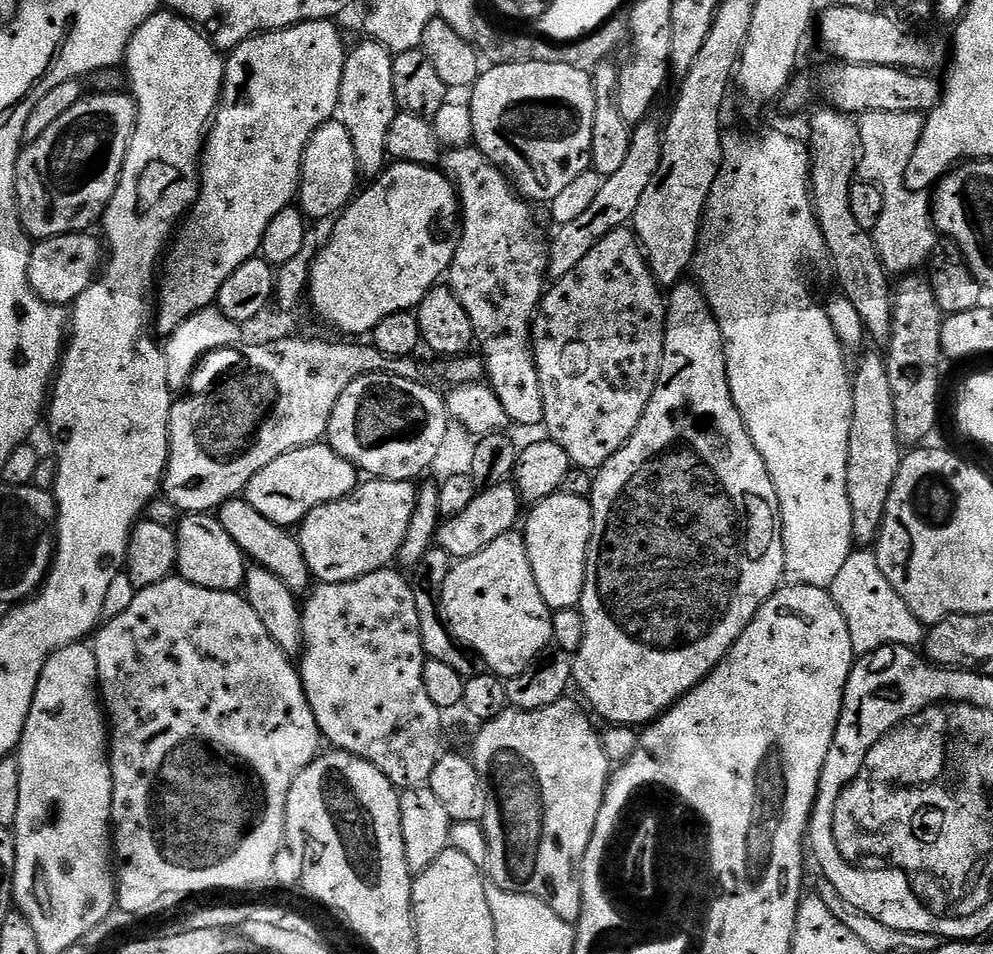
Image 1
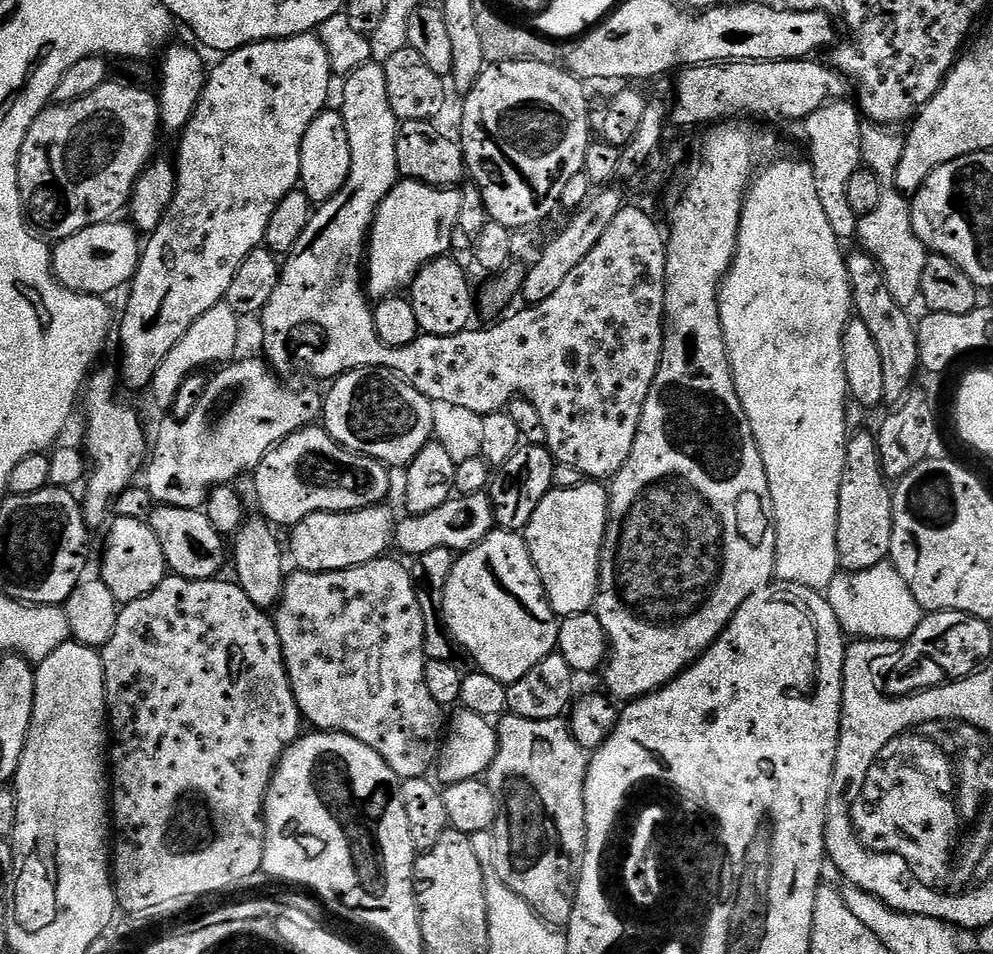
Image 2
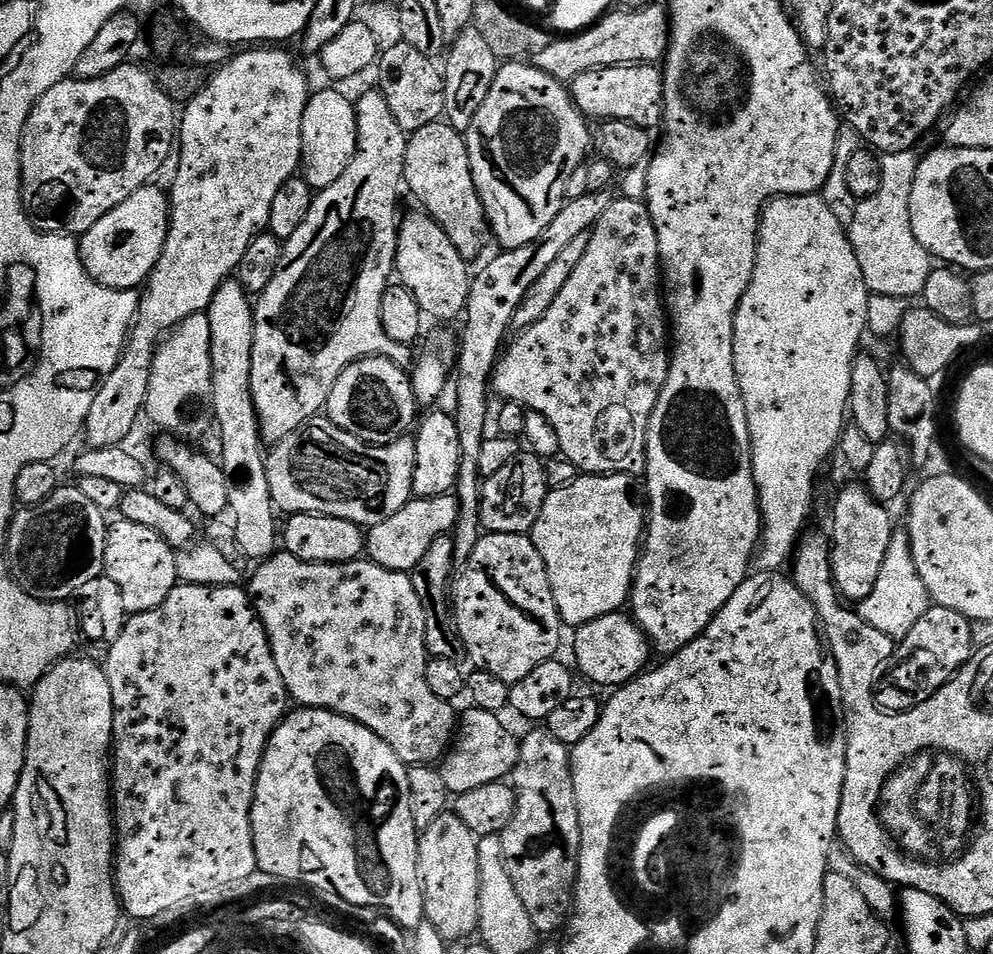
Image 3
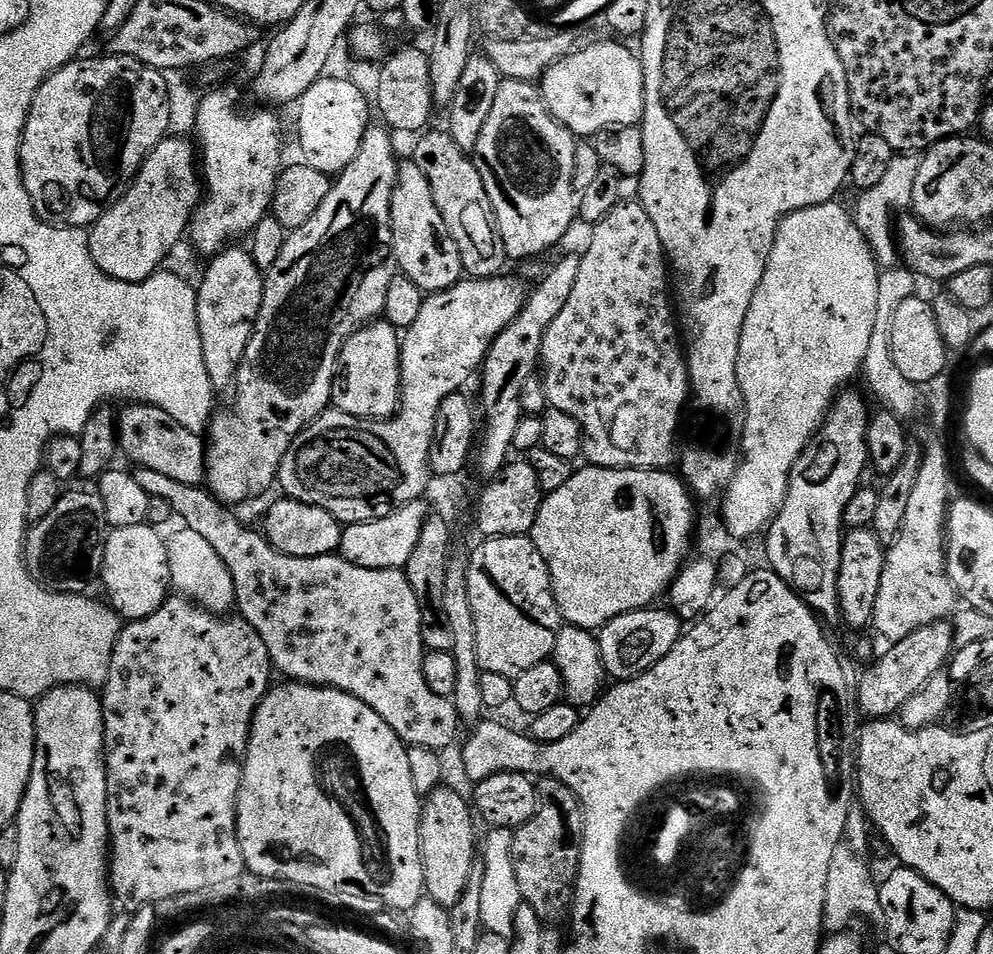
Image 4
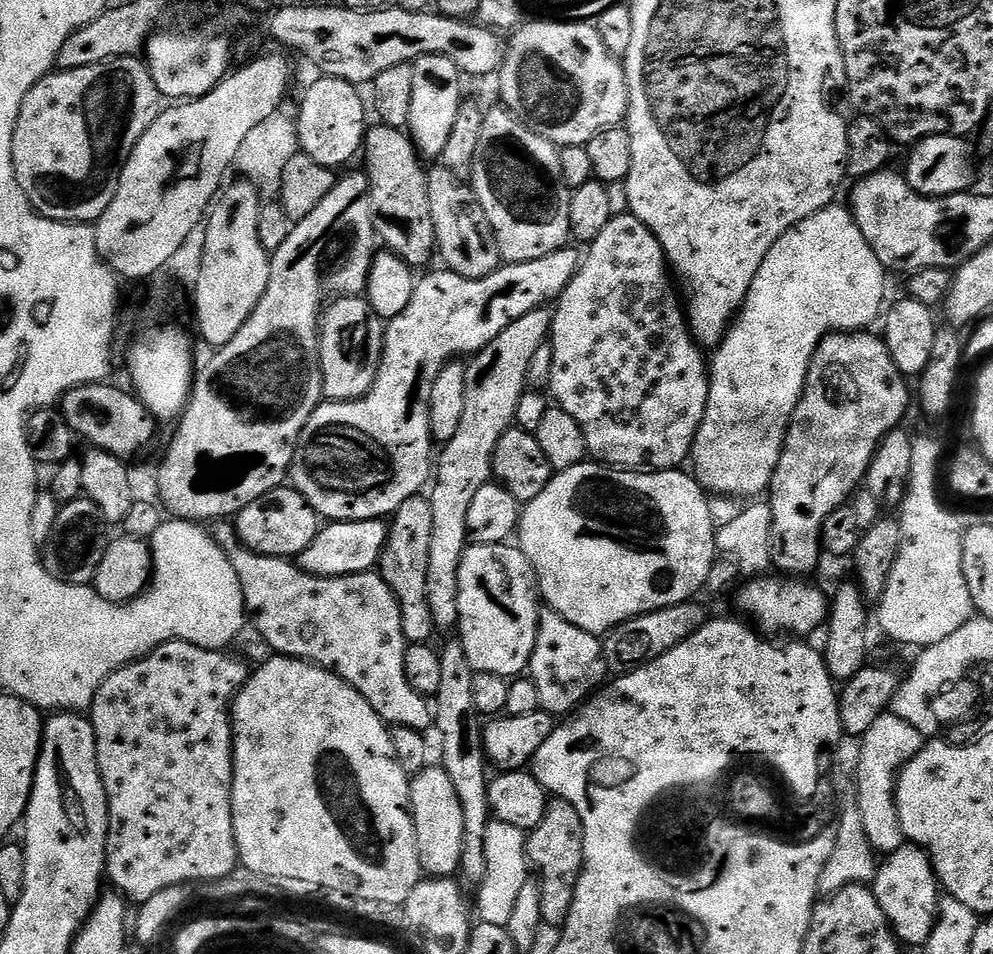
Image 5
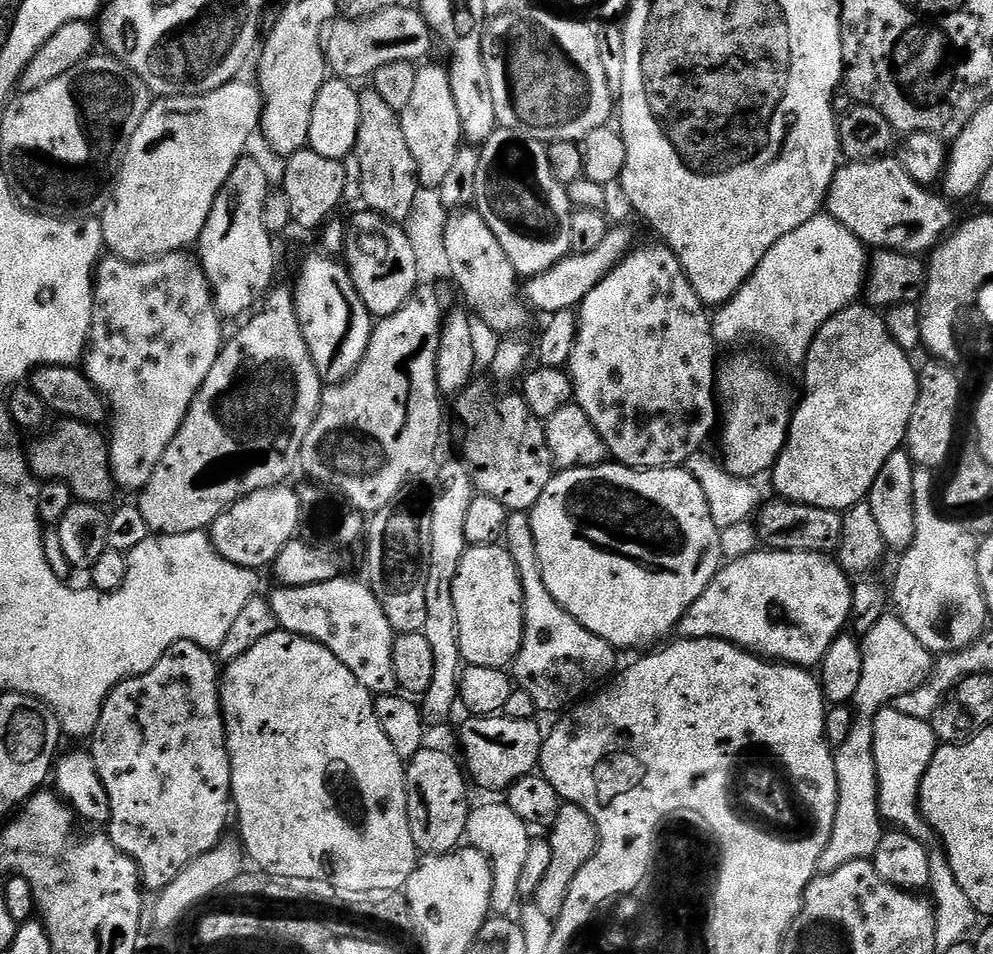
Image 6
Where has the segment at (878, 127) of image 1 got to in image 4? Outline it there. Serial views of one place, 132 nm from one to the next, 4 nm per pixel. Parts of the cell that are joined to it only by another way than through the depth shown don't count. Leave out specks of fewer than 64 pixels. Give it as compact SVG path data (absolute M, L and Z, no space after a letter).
M914 152L893 155L886 174L879 179L878 183L863 189L857 195L860 197L856 200L856 208L854 207L854 219L858 230L862 230L862 238L866 238L876 263L881 269L897 267L898 241L894 231L894 221L898 214L903 213L912 203L914 178L918 178L920 161L921 157Z

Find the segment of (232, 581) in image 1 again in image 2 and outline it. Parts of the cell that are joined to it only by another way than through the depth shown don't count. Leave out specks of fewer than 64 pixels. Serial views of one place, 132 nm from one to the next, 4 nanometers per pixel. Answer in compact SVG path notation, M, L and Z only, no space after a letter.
M162 504L153 507L146 522L154 530L158 542L162 542L169 573L187 580L211 580L221 575L220 567L226 564L226 540L214 522L210 522L207 511Z

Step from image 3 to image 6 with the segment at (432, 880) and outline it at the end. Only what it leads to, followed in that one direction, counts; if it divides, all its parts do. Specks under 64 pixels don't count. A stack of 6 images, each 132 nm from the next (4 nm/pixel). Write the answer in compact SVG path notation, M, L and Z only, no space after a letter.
M426 746L414 758L407 761L404 781L408 787L408 817L410 818L410 830L414 834L414 842L421 853L430 856L441 856L447 852L454 852L461 847L468 830L468 804L469 781L466 779L465 769L461 761L456 760L448 752L440 748Z

